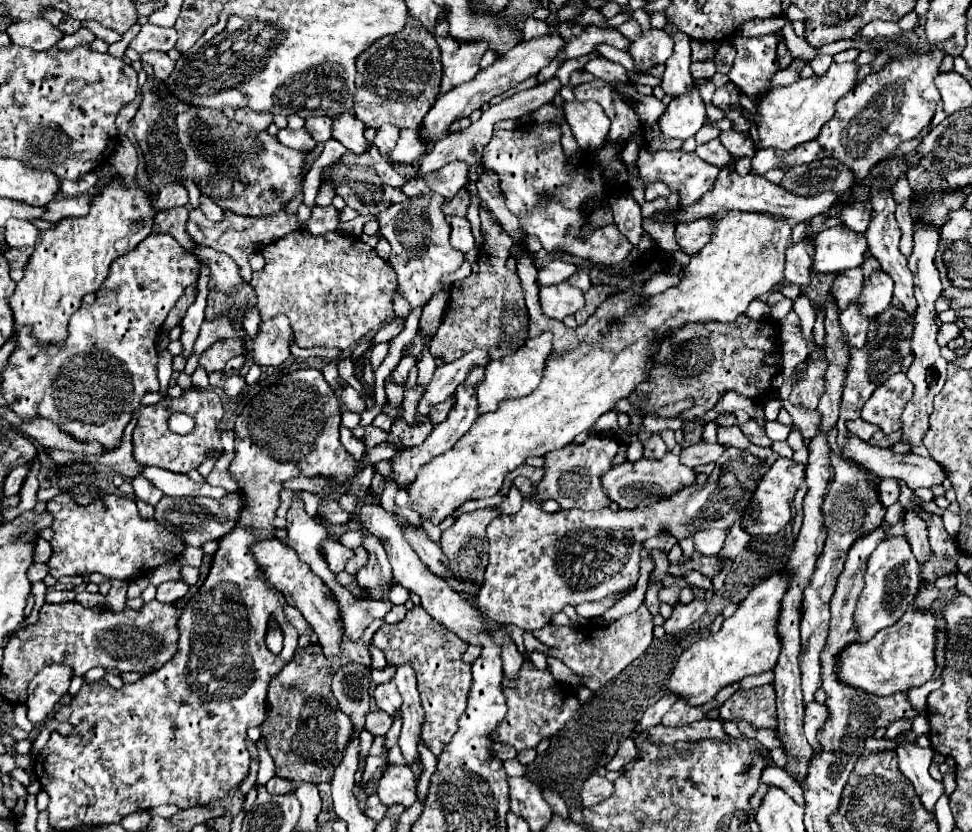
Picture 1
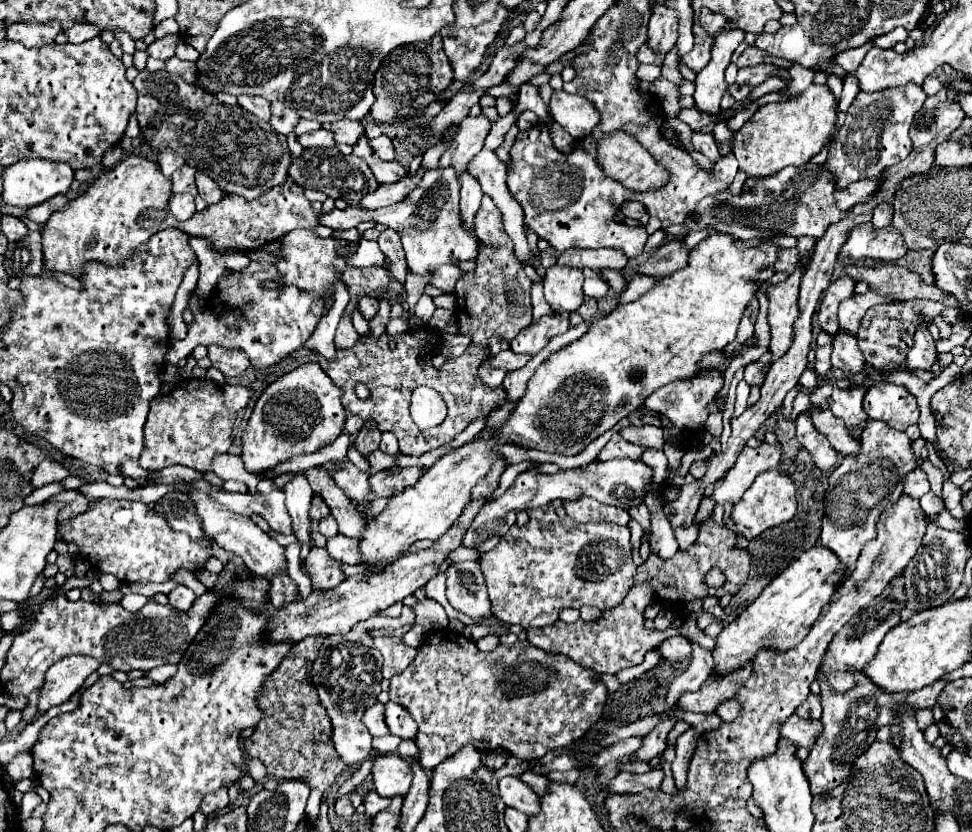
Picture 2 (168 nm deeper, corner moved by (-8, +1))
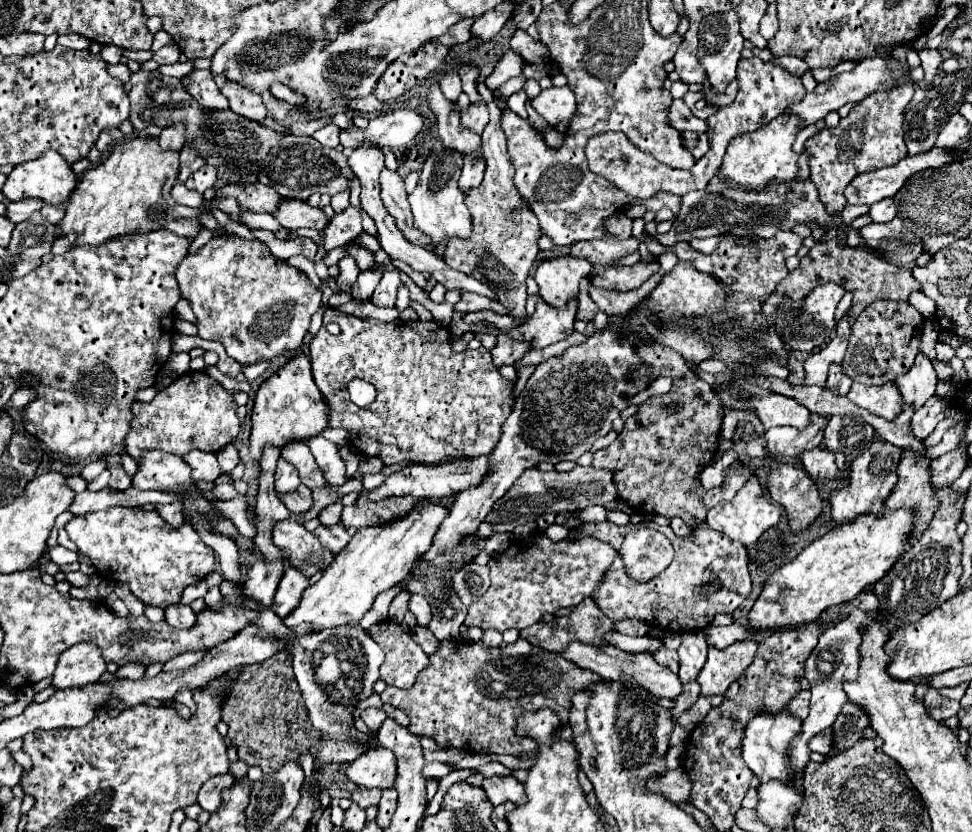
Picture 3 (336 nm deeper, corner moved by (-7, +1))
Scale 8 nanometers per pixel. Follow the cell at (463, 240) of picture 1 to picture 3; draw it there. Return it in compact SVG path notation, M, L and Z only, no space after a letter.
M465 155L465 165L463 165L461 179L459 179L461 191L467 193L469 189L479 187L483 181L483 171L485 171L485 163L473 163L473 159L469 159L469 155Z

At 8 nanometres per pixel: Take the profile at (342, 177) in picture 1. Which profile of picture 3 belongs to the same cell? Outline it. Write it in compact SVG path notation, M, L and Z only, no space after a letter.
M285 135L281 143L275 149L271 149L269 157L265 159L259 173L259 183L273 187L287 199L307 201L311 193L335 195L341 191L349 191L353 177L355 175L347 163L347 157L337 149L321 147L321 143L317 143L313 137Z

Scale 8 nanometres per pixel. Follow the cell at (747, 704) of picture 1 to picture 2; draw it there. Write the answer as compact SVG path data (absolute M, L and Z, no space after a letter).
M792 715L780 729L782 737L794 741L800 747L810 749L814 745L814 739L818 733L822 733L822 723L820 721L806 721L800 719L798 715Z

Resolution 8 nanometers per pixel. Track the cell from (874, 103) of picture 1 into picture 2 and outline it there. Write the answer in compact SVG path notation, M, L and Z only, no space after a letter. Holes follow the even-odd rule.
M908 83L904 89L894 87L878 93L860 91L852 101L846 113L846 121L828 153L828 165L832 165L830 169L834 169L832 175L836 188L845 188L860 179L876 179L882 171L886 171L886 167L892 167L894 163L906 159L906 155L910 155L912 151L908 129L914 113L924 105L924 101L926 95L922 87L914 83ZM840 181L844 181L844 187L840 187Z

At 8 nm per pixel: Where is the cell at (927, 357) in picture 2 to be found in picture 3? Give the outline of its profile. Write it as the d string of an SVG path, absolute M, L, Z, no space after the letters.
M917 353L913 367L905 375L899 375L895 383L901 387L901 395L905 395L905 405L913 403L915 407L921 407L935 393L937 373L931 361L923 353Z

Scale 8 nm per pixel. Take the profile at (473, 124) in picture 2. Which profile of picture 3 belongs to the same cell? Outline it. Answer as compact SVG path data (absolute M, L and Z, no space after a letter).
M485 101L471 103L469 109L461 111L461 125L465 129L469 129L471 133L481 135L487 123L489 123L489 111L487 111L487 103Z

